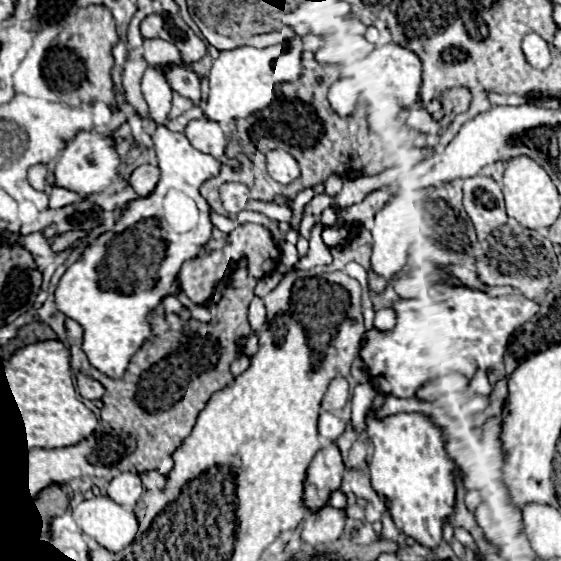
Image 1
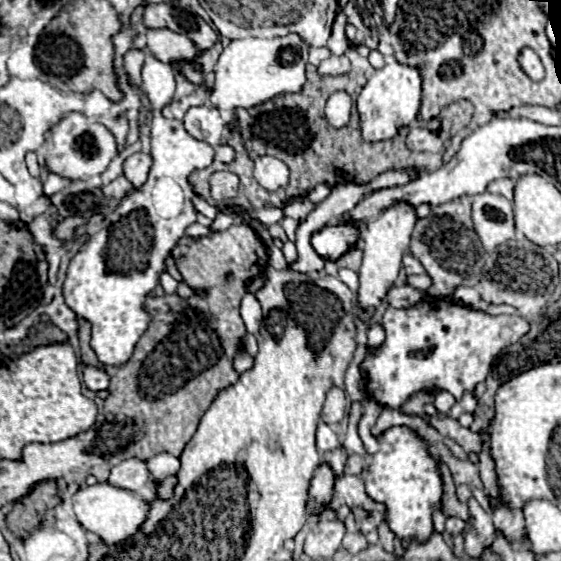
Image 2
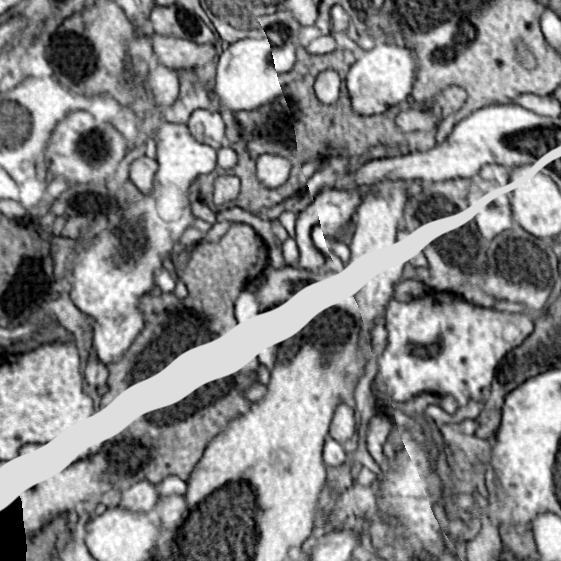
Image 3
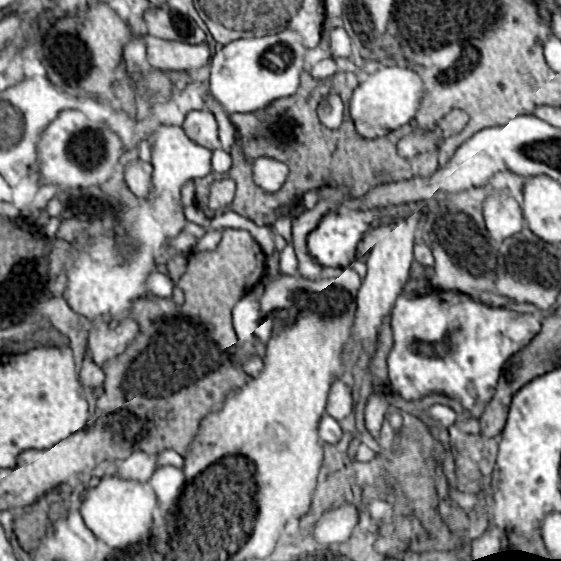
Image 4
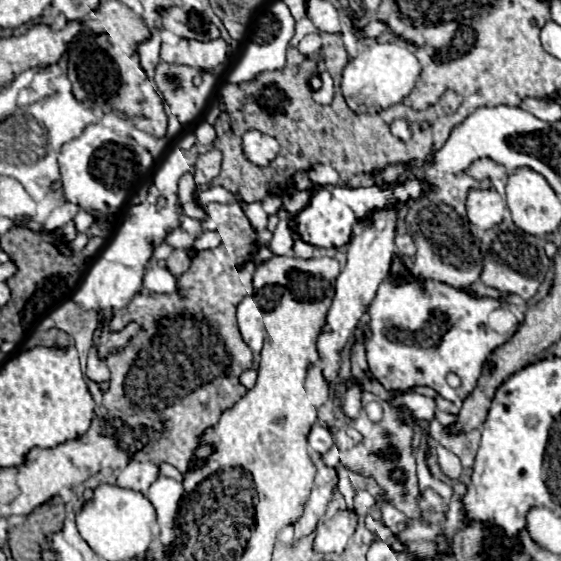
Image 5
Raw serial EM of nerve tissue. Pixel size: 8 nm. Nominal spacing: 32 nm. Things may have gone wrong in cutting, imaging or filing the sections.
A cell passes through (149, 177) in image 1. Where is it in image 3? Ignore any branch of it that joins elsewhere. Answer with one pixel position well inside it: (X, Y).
(143, 173)

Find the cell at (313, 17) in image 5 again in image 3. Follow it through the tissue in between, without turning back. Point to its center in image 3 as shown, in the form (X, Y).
(339, 20)

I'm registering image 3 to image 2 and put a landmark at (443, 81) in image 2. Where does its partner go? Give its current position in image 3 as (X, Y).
(433, 66)

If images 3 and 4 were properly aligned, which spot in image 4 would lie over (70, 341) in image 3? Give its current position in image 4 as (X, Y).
(62, 341)

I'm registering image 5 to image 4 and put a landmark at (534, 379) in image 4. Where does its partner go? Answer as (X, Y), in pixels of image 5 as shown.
(517, 371)

